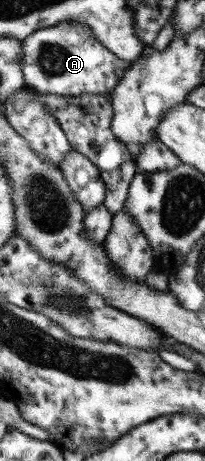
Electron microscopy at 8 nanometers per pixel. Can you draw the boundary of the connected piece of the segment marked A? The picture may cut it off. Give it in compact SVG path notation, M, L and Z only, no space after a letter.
M67 21L38 29L20 40L21 73L24 86L40 94L78 96L81 94L106 94L131 67L105 49L86 25Z

